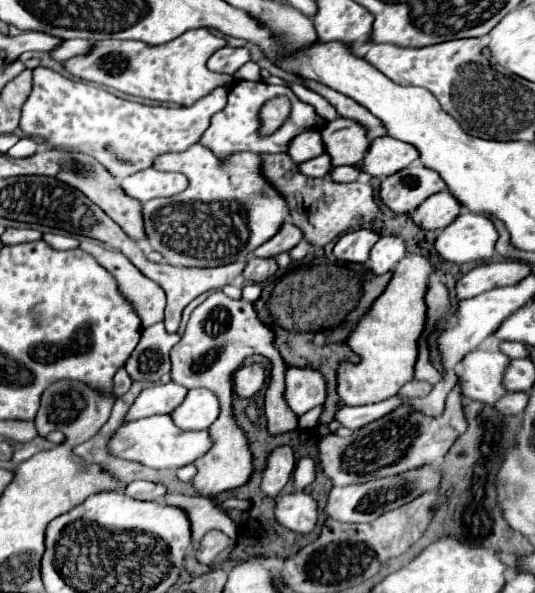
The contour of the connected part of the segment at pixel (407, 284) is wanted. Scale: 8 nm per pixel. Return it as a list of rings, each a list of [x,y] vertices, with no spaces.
[[[406,255],[396,269],[384,293],[362,315],[358,325],[350,331],[346,345],[360,357],[360,363],[342,361],[336,371],[336,391],[344,405],[370,405],[394,397],[404,383],[414,377],[414,363],[418,357],[418,335],[424,329],[424,291],[432,267],[422,255]]]

